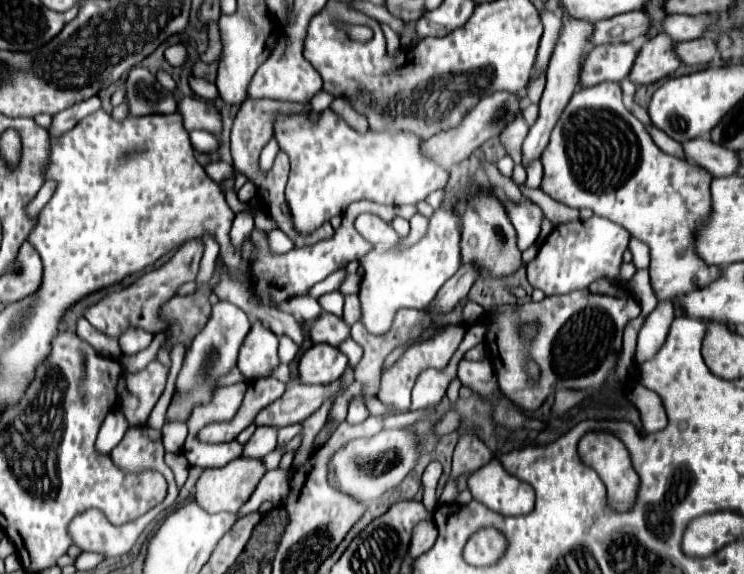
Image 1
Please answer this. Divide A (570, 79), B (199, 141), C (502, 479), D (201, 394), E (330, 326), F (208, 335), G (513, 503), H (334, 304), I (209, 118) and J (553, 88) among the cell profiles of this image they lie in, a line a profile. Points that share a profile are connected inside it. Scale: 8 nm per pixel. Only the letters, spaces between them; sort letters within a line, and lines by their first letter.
A J
B
C G
D F
E
H
I

